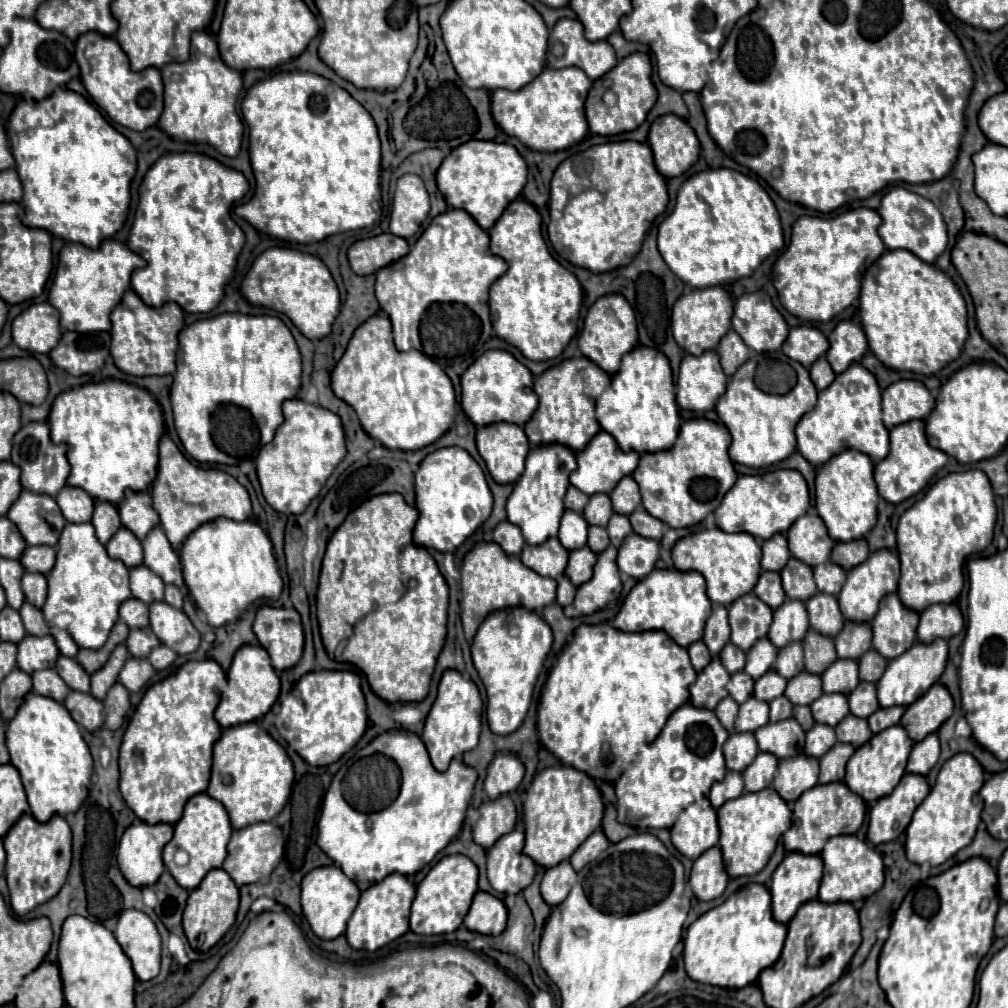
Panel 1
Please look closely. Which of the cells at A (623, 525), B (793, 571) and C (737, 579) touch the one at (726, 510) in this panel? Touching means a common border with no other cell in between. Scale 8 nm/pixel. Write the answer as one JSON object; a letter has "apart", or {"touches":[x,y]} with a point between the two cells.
{"A":"apart","B":"apart","C":{"touches":[737,531]}}

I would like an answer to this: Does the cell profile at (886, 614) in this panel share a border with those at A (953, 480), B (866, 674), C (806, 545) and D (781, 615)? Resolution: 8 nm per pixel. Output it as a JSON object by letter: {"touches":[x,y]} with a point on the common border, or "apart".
{"A":{"touches":[904,604]},"B":{"touches":[880,654]},"C":"apart","D":"apart"}

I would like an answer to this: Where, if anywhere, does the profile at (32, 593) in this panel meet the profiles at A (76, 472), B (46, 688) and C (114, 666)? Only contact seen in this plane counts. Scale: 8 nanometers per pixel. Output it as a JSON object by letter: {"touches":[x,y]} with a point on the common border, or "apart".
{"A":"apart","B":"apart","C":"apart"}

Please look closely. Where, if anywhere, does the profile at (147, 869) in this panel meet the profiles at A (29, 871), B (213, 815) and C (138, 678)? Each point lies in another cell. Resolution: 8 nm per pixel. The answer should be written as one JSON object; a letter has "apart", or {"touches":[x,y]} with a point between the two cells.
{"A":"apart","B":{"touches":[164,847]},"C":"apart"}

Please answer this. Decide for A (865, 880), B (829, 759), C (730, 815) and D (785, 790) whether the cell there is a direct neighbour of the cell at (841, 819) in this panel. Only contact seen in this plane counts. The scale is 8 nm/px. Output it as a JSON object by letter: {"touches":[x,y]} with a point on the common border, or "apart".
{"A":{"touches":[834,836]},"B":{"touches":[830,782]},"C":{"touches":[791,821]},"D":{"touches":[802,793]}}

